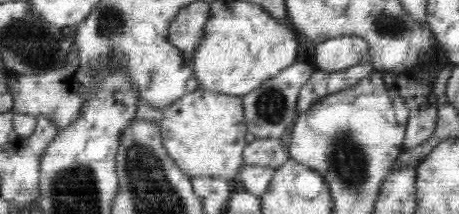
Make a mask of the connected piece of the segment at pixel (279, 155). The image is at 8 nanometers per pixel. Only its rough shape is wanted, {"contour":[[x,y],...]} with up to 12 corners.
{"contour":[[256,138],[242,152],[245,165],[280,167],[290,158],[278,138]]}

